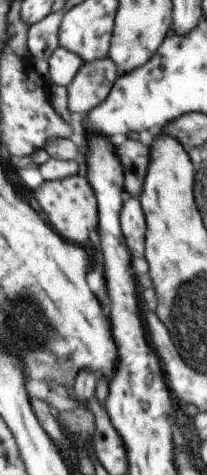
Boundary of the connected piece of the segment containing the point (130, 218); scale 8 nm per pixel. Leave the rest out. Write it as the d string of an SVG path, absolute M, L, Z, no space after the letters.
M129 198L123 203L119 218L127 249L133 254L143 254L146 225L138 198Z

